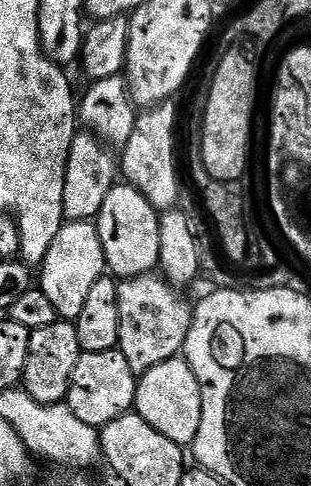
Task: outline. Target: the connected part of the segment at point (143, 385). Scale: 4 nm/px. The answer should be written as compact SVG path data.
M183 356L166 359L166 363L158 363L158 367L150 367L150 371L139 374L134 411L146 419L154 431L166 435L170 443L191 447L196 442L198 427L202 423L202 391L194 371Z

